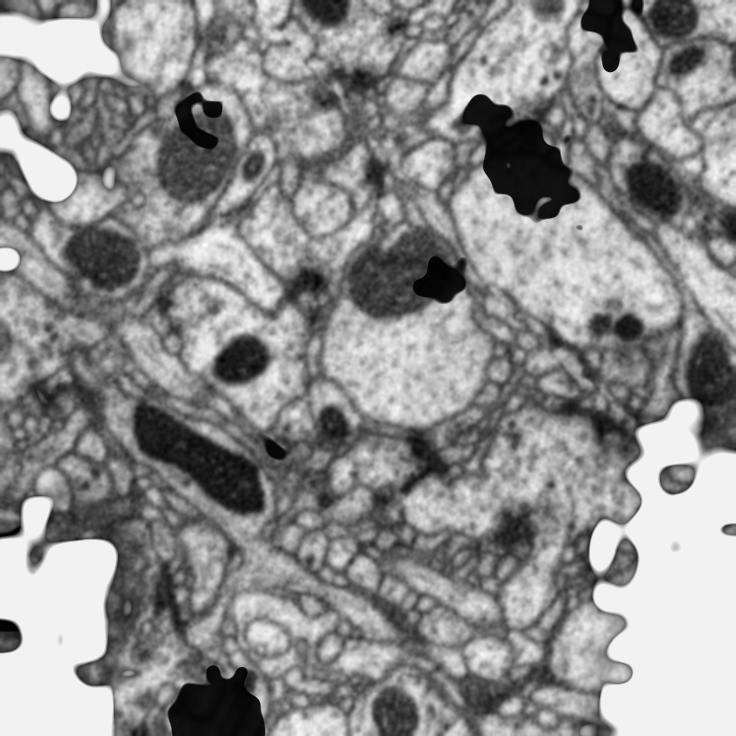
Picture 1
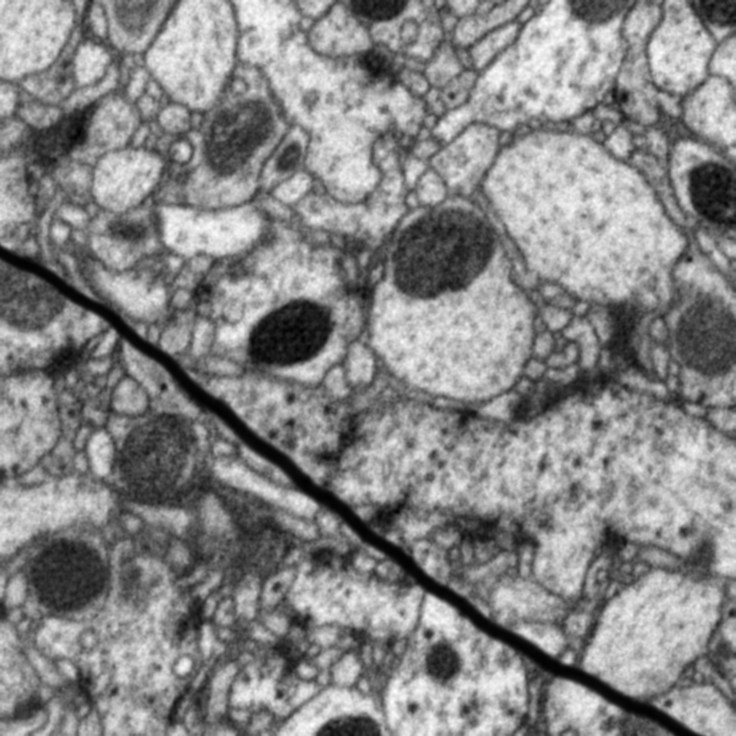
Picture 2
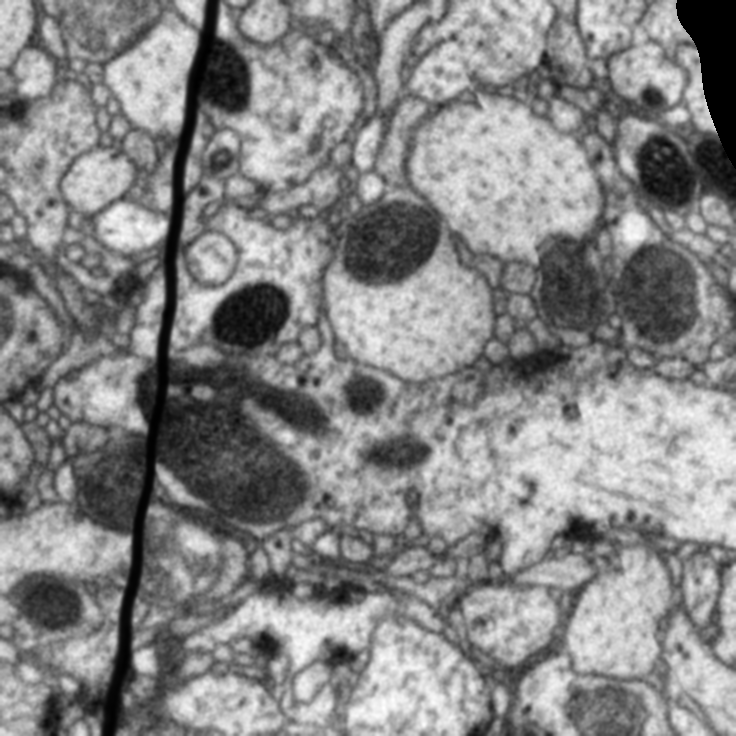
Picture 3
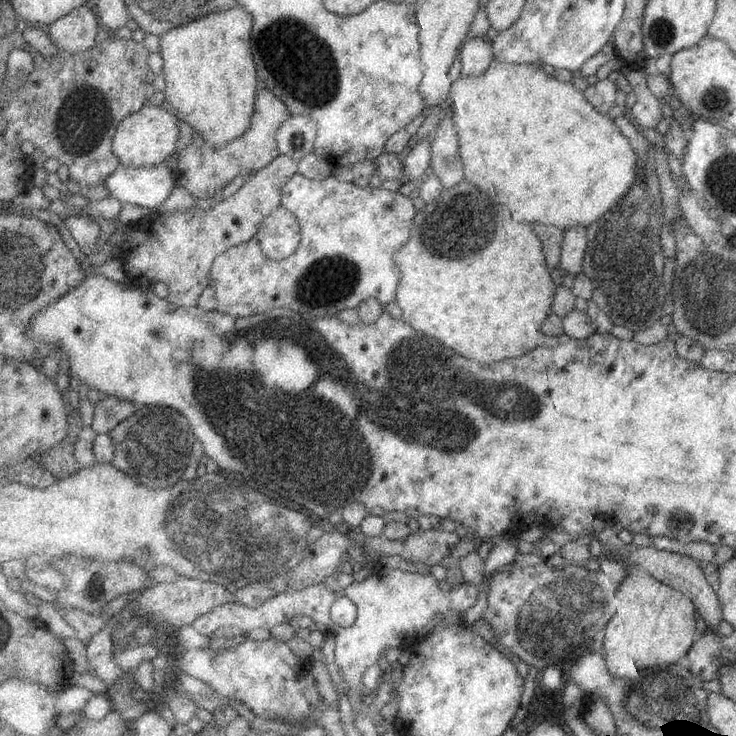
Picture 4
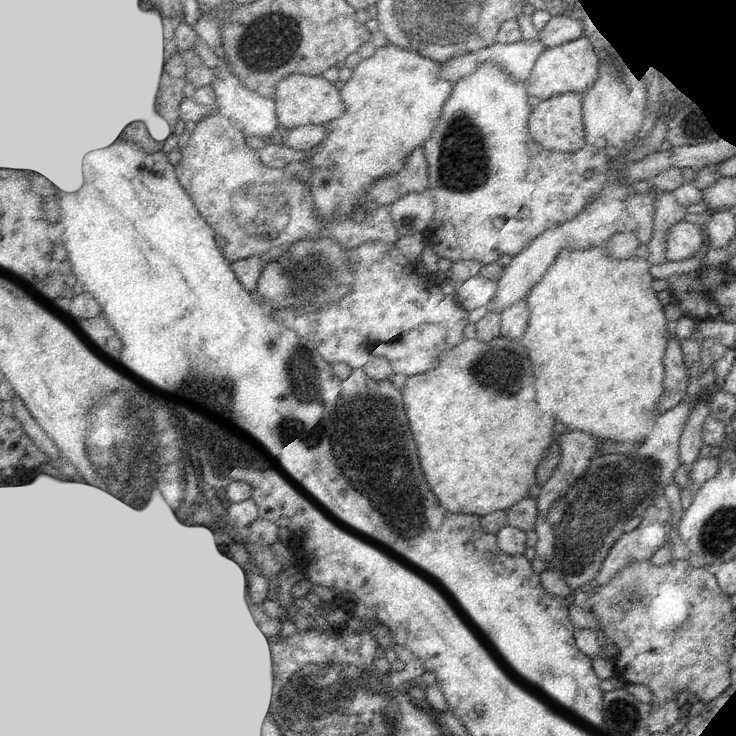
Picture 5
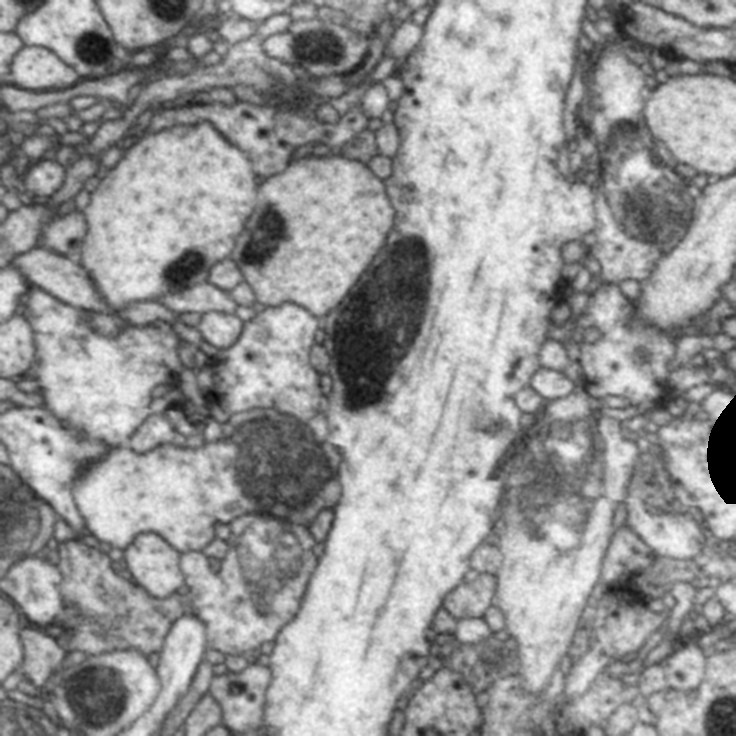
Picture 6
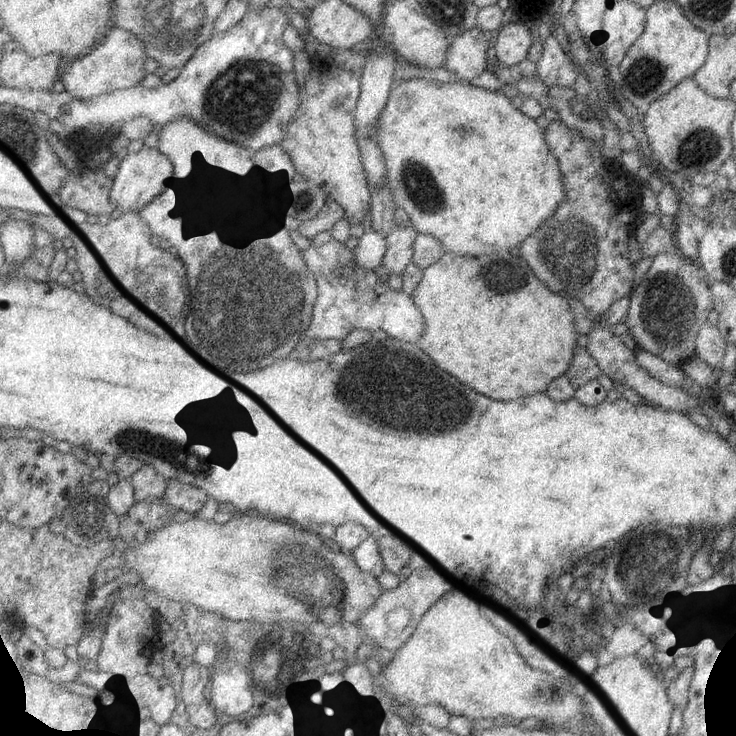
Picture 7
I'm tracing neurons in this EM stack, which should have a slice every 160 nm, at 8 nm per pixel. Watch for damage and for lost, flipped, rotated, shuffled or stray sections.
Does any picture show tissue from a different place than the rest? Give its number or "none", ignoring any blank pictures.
none

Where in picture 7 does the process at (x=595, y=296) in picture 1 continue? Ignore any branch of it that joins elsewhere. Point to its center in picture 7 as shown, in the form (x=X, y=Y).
(x=465, y=167)

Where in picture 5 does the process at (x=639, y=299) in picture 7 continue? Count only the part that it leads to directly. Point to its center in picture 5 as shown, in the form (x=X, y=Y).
(x=653, y=532)

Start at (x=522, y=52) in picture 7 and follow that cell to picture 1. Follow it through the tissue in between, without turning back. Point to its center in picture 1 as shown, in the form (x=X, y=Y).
(x=428, y=59)

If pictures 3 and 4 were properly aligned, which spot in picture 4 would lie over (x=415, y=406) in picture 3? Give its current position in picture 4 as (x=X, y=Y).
(x=468, y=387)

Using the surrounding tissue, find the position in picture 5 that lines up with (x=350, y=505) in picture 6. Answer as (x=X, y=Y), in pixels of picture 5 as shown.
(x=240, y=306)

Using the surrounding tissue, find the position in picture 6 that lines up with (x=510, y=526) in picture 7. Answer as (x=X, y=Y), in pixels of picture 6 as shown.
(x=518, y=221)

